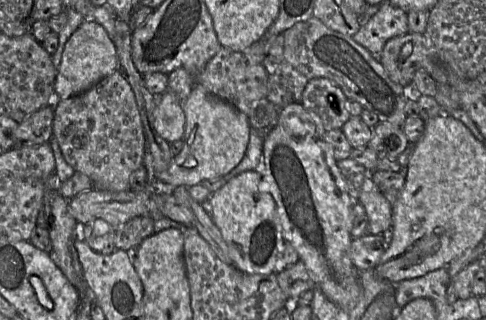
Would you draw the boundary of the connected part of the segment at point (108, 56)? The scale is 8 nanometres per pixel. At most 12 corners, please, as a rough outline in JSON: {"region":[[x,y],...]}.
{"region":[[83,20],[67,40],[54,90],[81,94],[117,70],[102,25]]}

